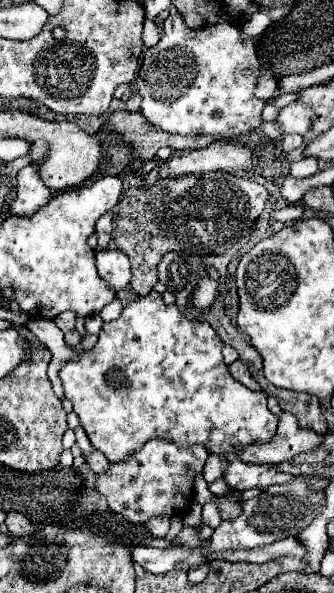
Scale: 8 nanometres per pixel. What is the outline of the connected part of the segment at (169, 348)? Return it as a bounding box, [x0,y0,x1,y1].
[60,292,292,488]

